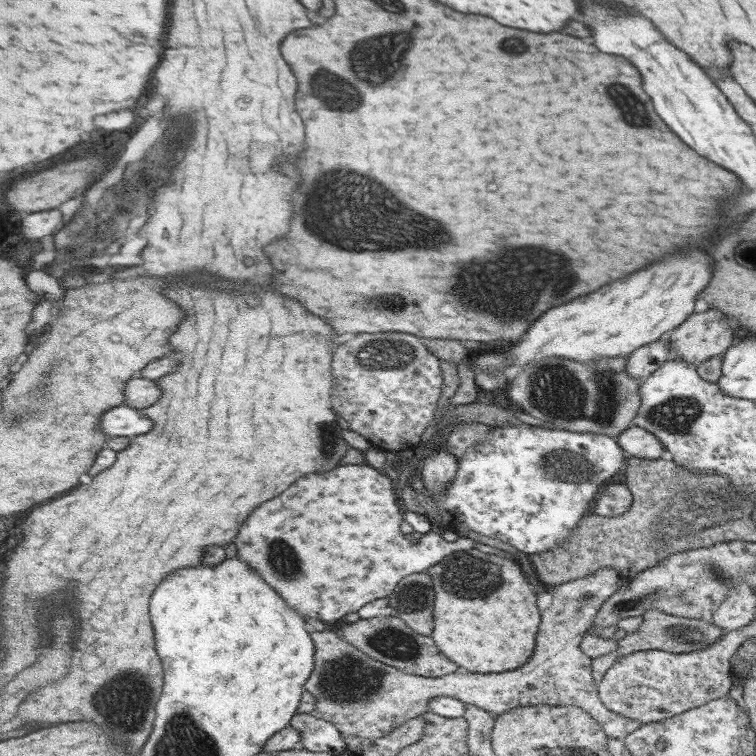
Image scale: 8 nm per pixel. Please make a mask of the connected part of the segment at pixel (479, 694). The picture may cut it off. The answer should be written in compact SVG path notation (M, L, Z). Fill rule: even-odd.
M601 569L569 582L546 586L545 592L552 596L551 605L541 612L529 661L519 669L497 674L459 674L454 671L440 678L407 674L367 657L337 633L312 630L316 656L313 672L304 687L315 701L310 714L329 722L345 736L374 739L393 733L409 718L422 715L429 710L429 702L435 697L456 698L496 715L523 706L573 705L594 716L607 737L623 740L637 730L641 722L614 713L599 702L597 683L591 676L591 661L579 650L578 643L591 626L596 610L624 581L616 570Z

